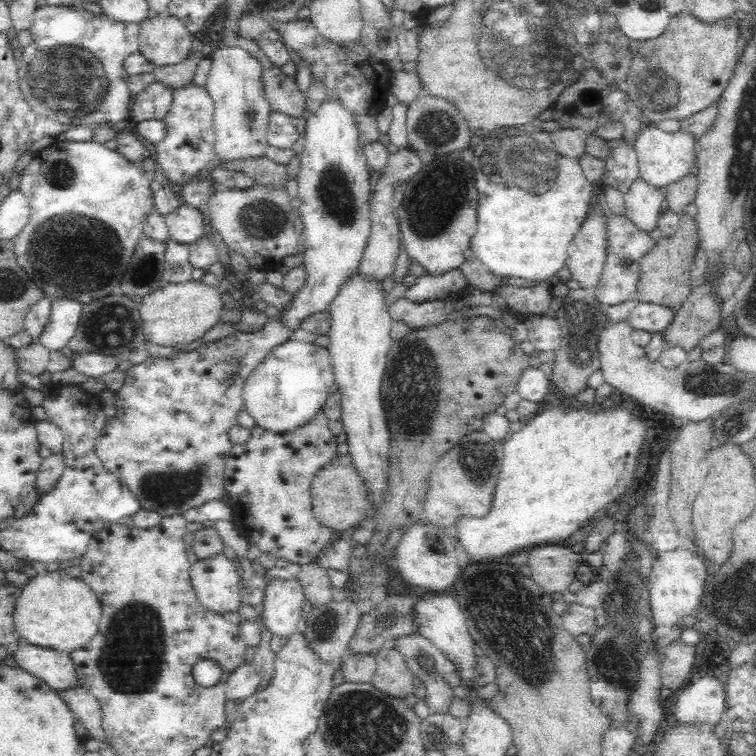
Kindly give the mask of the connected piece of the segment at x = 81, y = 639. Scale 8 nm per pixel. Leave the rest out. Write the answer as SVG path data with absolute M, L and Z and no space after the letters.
M44 572L30 577L16 598L13 621L28 644L71 653L82 648L99 629L101 604L94 591L80 578L64 572Z

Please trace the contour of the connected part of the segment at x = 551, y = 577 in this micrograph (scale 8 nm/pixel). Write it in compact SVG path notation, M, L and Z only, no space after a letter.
M545 543L544 545L535 545L530 552L530 558L527 559L529 569L532 573L532 579L542 590L546 592L563 593L568 589L568 586L574 582L576 578L576 568L583 561L583 558L572 551L570 547Z

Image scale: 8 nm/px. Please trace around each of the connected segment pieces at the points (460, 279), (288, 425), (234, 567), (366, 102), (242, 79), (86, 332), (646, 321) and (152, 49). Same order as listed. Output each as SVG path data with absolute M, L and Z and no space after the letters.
M460 269L449 270L440 276L424 274L405 291L405 297L415 303L442 301L452 294L466 290L466 278Z
M288 339L285 343L274 347L246 380L243 389L244 408L254 418L258 427L270 432L294 431L314 419L314 416L325 406L328 396L337 391L338 386L327 347Z
M224 555L198 559L191 564L191 585L200 606L217 615L238 612L241 605L239 573L238 565Z
M308 19L293 22L270 20L266 30L271 28L280 32L281 42L288 51L296 51L300 60L308 62L312 71L312 82L322 82L326 88L325 99L340 103L352 115L358 129L358 143L362 148L376 142L381 135L376 118L387 106L386 96L391 90L392 72L387 65L388 61L376 58L361 41L338 43L322 37Z
M221 46L212 54L205 89L214 105L216 161L265 156L265 150L269 146L267 126L273 109L265 97L263 70L261 62L240 46L232 46L232 48Z
M108 295L80 306L80 322L67 345L73 352L116 355L121 361L128 359L130 351L142 347L145 342L139 303L132 302L132 297Z
M637 302L631 310L627 321L633 326L646 332L663 332L673 323L676 310L669 306L651 302Z
M148 17L139 24L139 52L154 67L178 64L191 53L192 34L180 19Z

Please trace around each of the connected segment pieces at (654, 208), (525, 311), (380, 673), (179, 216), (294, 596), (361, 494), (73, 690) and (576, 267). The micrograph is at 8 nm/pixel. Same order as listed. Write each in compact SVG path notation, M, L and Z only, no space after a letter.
M638 178L623 193L625 214L642 230L653 231L657 228L657 220L665 209L665 193Z
M549 281L540 282L539 285L520 288L504 286L500 294L507 304L520 315L544 314L552 300Z
M394 647L374 652L377 672L371 683L378 691L392 698L406 698L414 690L413 674L406 667L404 656Z
M180 205L165 216L170 238L180 244L191 245L204 237L203 214L197 207Z
M296 578L269 579L260 612L263 626L272 636L290 636L297 631L304 602L305 594Z
M338 455L313 476L311 495L314 517L321 526L328 526L335 532L359 525L370 514L370 500L366 485L362 483L362 477L356 472L348 455Z
M76 684L69 689L58 691L58 694L66 701L76 720L84 724L91 738L106 741L106 733L101 725L101 704L87 688Z
M589 213L566 250L566 268L580 286L594 294L603 273L606 229L598 215Z

